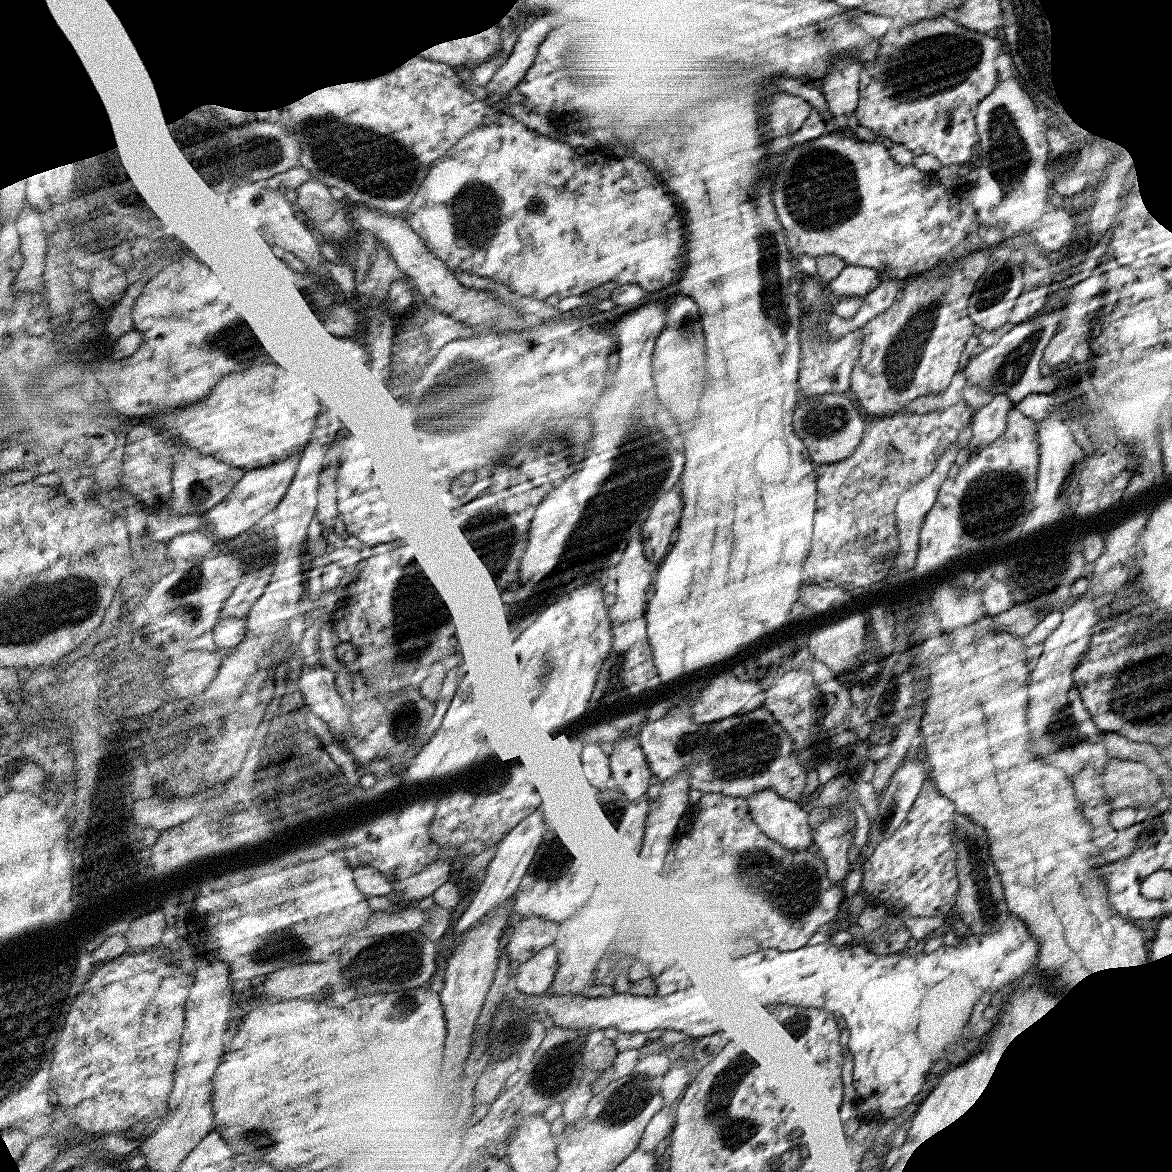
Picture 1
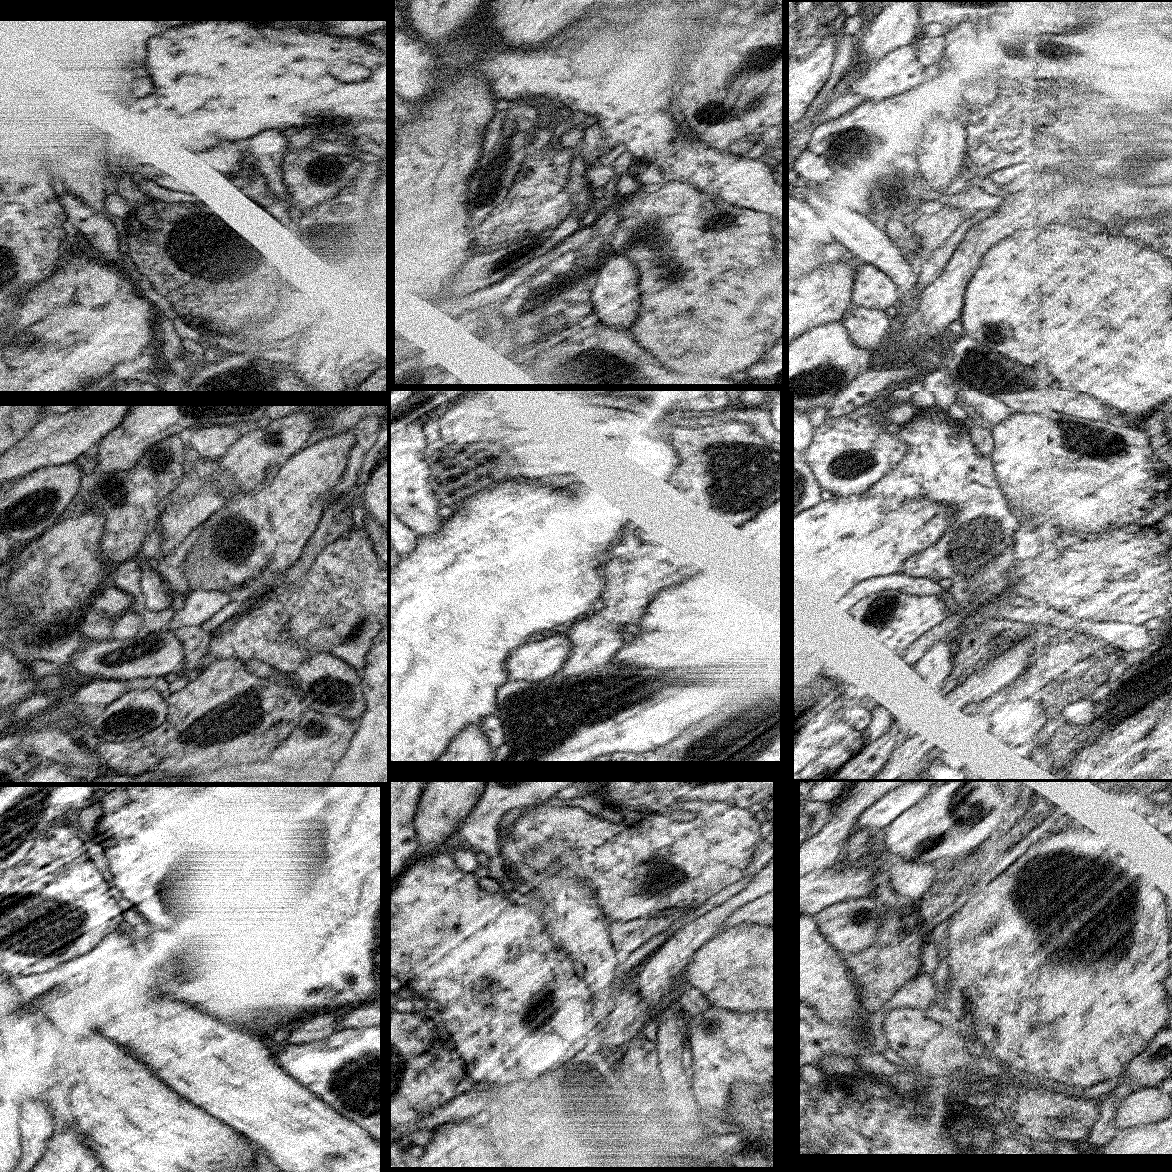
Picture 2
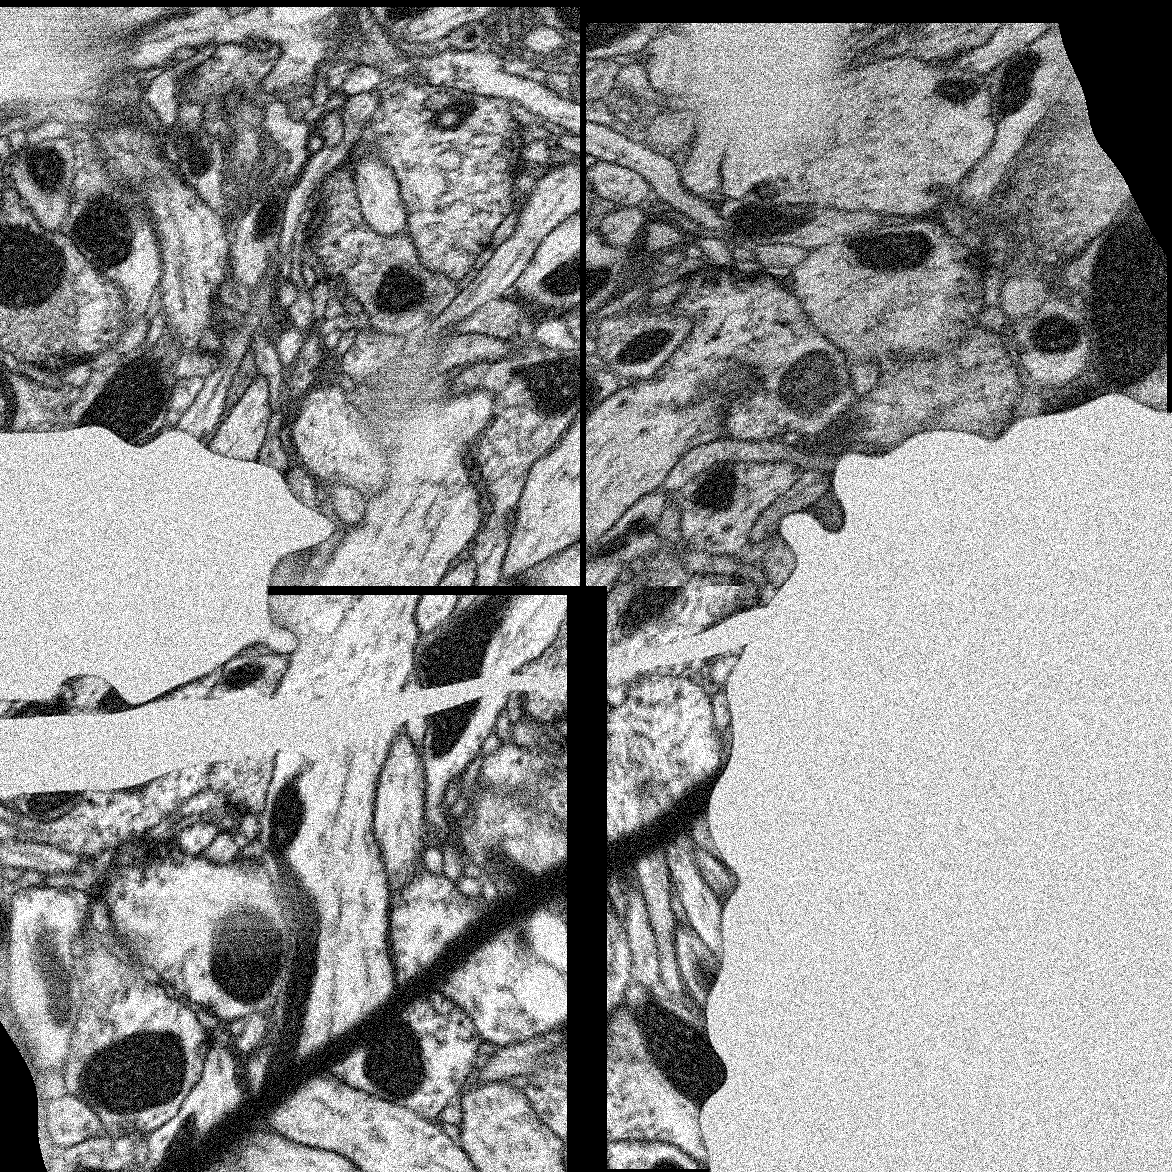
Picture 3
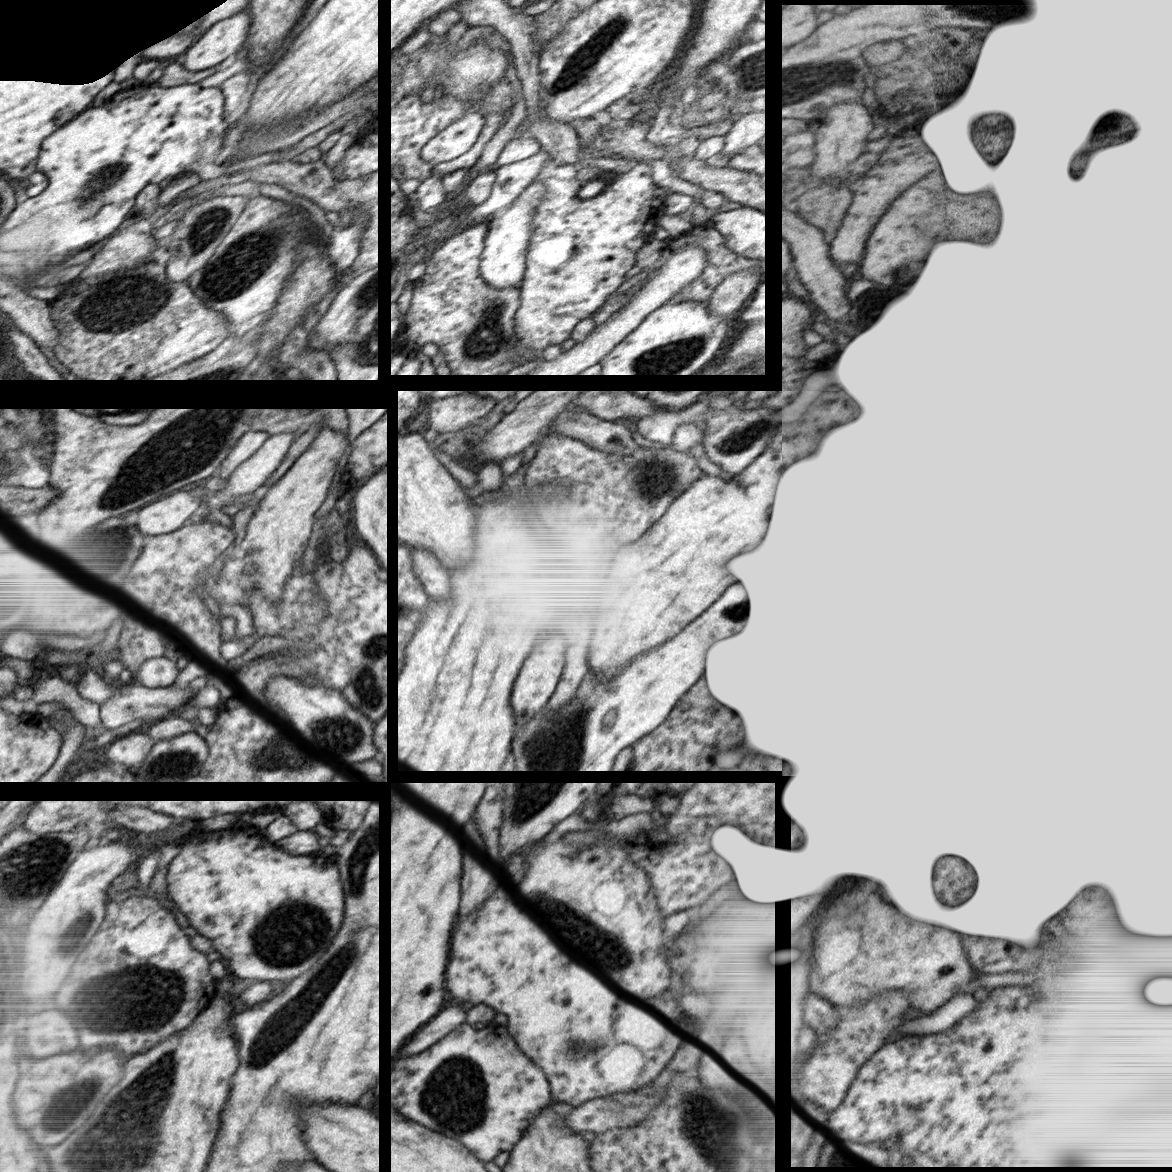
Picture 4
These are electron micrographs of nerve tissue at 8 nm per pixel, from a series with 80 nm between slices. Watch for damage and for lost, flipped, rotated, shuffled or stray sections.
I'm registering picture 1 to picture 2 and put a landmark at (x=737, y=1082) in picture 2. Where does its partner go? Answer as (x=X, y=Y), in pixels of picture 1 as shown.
(x=179, y=309)

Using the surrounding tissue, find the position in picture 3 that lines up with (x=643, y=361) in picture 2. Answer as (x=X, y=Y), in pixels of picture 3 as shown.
(x=436, y=271)

